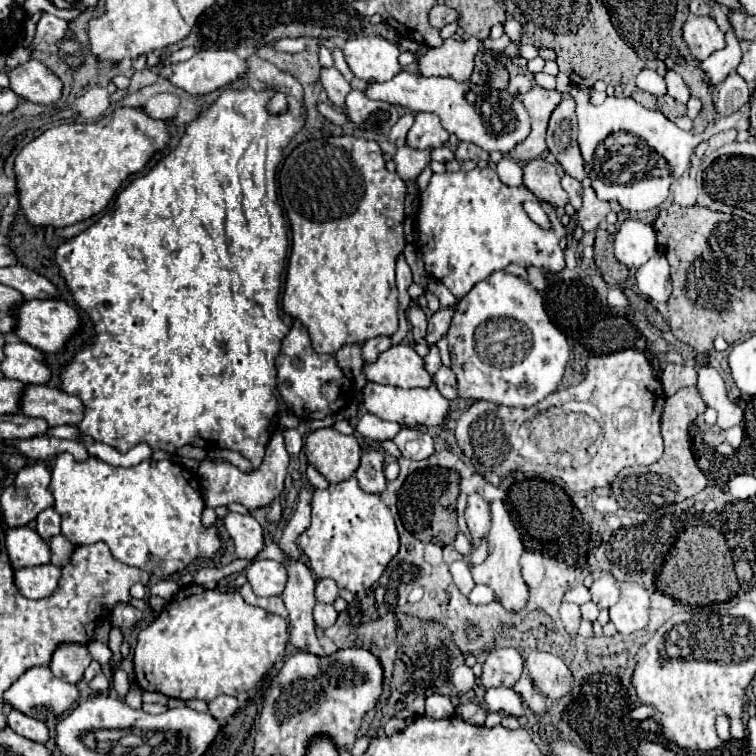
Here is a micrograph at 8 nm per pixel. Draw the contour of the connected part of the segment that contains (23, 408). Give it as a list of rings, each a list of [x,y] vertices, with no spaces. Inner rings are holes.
[[[30,384],[20,398],[20,412],[26,416],[44,418],[50,426],[78,424],[84,414],[84,406],[76,396],[70,396],[58,388],[46,384]]]

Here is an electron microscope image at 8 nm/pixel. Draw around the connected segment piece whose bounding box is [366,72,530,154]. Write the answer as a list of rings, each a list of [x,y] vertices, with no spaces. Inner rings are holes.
[[[400,72],[388,82],[368,84],[366,96],[372,100],[386,100],[412,112],[434,112],[450,134],[456,134],[458,140],[472,142],[486,152],[498,150],[502,154],[510,154],[516,144],[528,138],[530,132],[530,116],[518,98],[512,98],[508,90],[494,90],[472,82],[460,84],[452,78],[426,78],[420,74]]]

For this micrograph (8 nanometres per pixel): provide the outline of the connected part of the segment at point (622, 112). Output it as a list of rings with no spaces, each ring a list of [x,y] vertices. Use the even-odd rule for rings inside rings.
[[[572,86],[568,96],[576,100],[578,116],[578,146],[584,158],[586,174],[600,200],[616,200],[630,214],[638,214],[660,206],[672,180],[680,178],[690,164],[694,148],[721,131],[735,128],[742,114],[749,112],[753,101],[737,112],[718,119],[703,133],[680,130],[662,112],[654,112],[634,102],[632,98],[608,96],[602,104],[590,102],[590,86]]]

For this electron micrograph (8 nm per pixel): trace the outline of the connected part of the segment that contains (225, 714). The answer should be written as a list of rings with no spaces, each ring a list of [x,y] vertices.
[[[218,696],[216,700],[212,700],[208,704],[208,714],[214,716],[216,720],[220,720],[220,722],[228,720],[230,716],[234,716],[236,710],[238,710],[238,702],[232,696]]]

